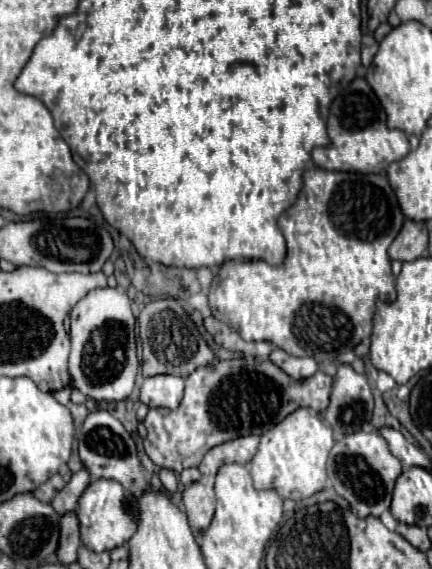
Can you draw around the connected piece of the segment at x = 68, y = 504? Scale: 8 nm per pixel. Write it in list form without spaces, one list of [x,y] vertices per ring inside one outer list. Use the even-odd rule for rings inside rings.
[[[80,470],[72,476],[72,480],[54,496],[54,500],[50,502],[50,506],[60,514],[64,516],[66,512],[74,512],[76,510],[76,502],[80,498],[80,494],[84,492],[84,488],[88,486],[90,482],[90,474],[86,470]]]

